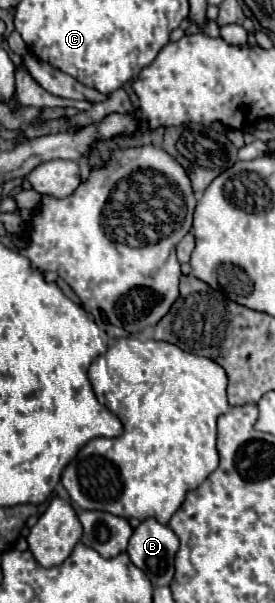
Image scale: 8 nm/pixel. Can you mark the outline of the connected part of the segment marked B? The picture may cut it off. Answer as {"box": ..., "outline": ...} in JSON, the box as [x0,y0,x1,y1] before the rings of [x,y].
{"box":[128,519,178,587],"outline":[[[156,519],[142,521],[128,543],[132,563],[144,571],[154,587],[170,585],[174,579],[174,555],[178,551],[178,537]]]}

